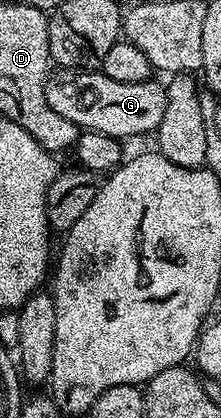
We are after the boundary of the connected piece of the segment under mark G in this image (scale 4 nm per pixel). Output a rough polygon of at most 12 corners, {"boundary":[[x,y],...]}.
{"boundary":[[60,68],[46,102],[77,129],[155,133],[163,83]]}

